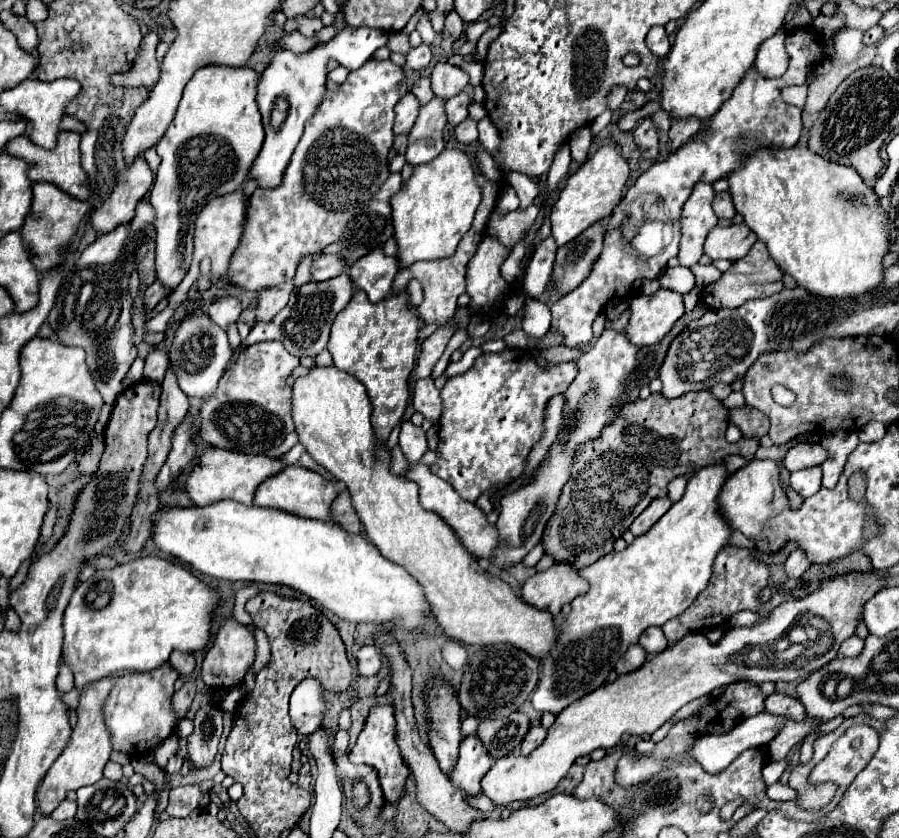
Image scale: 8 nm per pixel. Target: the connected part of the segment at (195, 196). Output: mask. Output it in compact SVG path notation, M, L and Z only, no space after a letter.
M203 66L183 90L183 98L179 102L177 114L169 124L163 138L155 144L157 154L161 156L161 164L157 168L157 178L151 190L151 204L155 208L157 218L157 278L169 288L175 290L177 284L183 280L191 266L193 256L193 230L195 230L195 214L213 198L231 194L239 190L241 182L249 176L249 170L263 146L263 124L261 114L255 102L255 86L257 74L243 66L243 68L229 68L229 66Z

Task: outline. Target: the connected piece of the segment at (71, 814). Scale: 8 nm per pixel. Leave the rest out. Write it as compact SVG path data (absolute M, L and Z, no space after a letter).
M63 800L53 812L53 820L67 820L67 818L75 818L75 812L77 812L77 804L71 802L71 800Z

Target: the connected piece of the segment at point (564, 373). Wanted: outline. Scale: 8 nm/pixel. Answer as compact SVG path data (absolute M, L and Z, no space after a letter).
M509 348L503 354L483 354L477 358L471 370L465 374L453 376L447 380L441 398L443 398L443 414L439 420L439 462L431 466L431 470L447 480L461 498L475 502L479 494L485 490L497 486L507 486L523 472L523 464L527 460L527 454L531 446L541 438L543 434L543 414L547 400L553 394L565 392L571 380L575 378L575 364L555 364L553 368L539 368L531 356L529 350Z

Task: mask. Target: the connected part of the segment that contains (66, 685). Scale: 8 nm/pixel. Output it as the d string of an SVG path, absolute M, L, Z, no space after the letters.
M65 664L59 666L59 676L57 676L57 690L61 694L67 694L73 690L73 672L69 672L69 668L65 668Z

